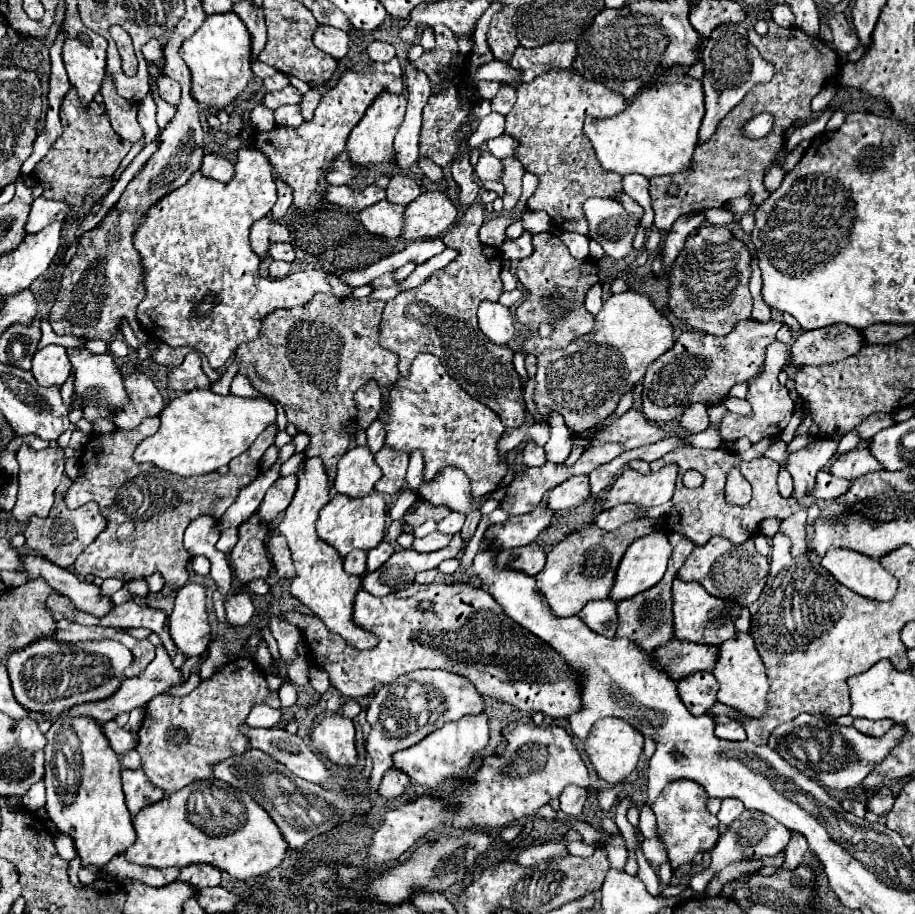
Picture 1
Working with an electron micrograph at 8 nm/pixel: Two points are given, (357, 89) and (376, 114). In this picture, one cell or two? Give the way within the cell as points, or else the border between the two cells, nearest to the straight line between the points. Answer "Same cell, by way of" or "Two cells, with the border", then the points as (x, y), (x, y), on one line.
Two cells, with the border (345, 153), (346, 140), (352, 128), (357, 126), (358, 122), (364, 117), (366, 110), (376, 101), (376, 98), (381, 93), (394, 91)

